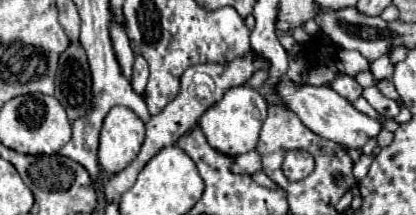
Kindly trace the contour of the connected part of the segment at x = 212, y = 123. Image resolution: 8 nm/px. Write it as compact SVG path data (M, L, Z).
M239 85L225 91L225 95L213 107L209 107L209 111L201 115L199 127L213 149L217 149L223 155L235 157L255 149L265 115L267 115L267 101L263 99L263 95L251 89L249 85Z

